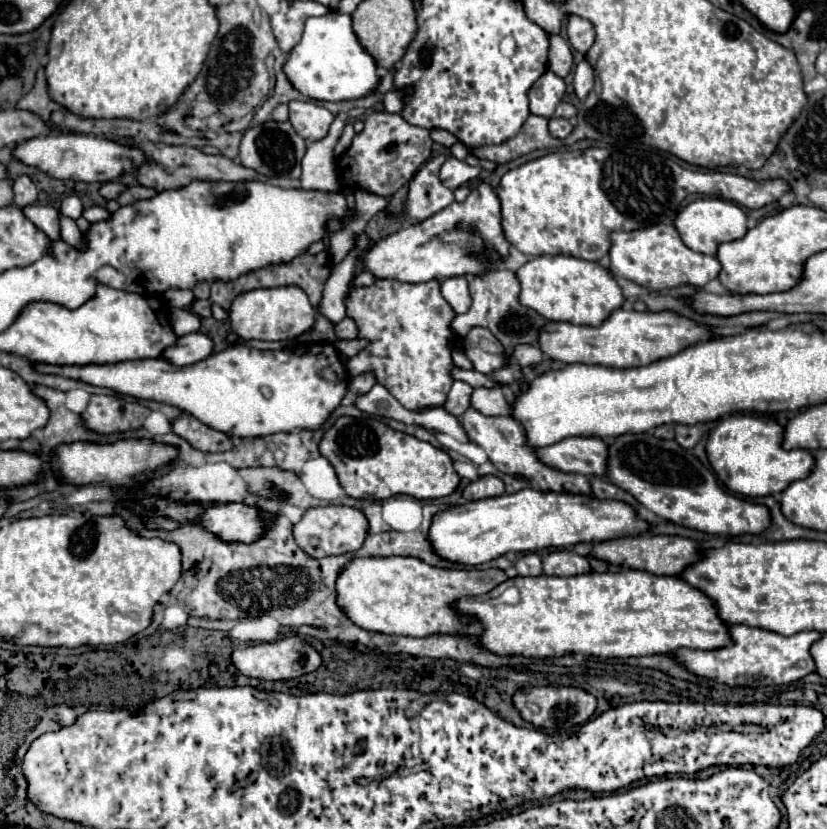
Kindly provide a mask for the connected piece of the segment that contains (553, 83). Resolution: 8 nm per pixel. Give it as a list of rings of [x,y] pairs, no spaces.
[[[546,71],[536,83],[534,87],[528,91],[528,99],[530,99],[530,113],[534,115],[542,115],[542,117],[552,117],[556,105],[562,101],[562,95],[566,91],[564,81],[554,75],[552,71]]]

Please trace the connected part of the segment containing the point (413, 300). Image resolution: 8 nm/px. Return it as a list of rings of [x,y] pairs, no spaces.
[[[376,279],[370,287],[350,287],[346,293],[346,315],[356,321],[358,337],[366,339],[368,345],[354,357],[348,359],[348,377],[354,379],[360,373],[372,373],[380,385],[384,385],[406,409],[422,409],[422,407],[440,407],[444,405],[448,391],[454,383],[452,371],[456,369],[452,361],[452,353],[460,349],[458,335],[450,323],[454,321],[454,309],[440,293],[440,279],[432,279],[426,283],[402,283],[392,279]]]

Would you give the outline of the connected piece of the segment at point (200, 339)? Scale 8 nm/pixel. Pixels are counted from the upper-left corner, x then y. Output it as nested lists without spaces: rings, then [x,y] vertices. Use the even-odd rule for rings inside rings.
[[[190,333],[178,337],[178,343],[164,351],[164,359],[178,367],[184,367],[206,359],[212,351],[214,351],[214,341],[210,337],[206,337],[204,333]]]

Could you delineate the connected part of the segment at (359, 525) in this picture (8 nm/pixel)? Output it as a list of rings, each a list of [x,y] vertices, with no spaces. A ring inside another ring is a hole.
[[[326,505],[326,507],[306,509],[302,519],[294,525],[294,539],[298,547],[306,555],[316,557],[316,559],[322,559],[328,555],[352,553],[360,549],[366,533],[368,533],[368,521],[364,513],[356,507],[346,507],[346,505]]]

